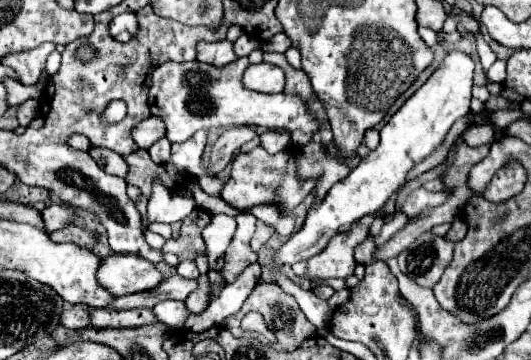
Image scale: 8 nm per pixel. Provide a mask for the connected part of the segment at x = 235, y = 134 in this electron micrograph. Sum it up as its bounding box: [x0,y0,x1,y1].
[209,126,257,174]

